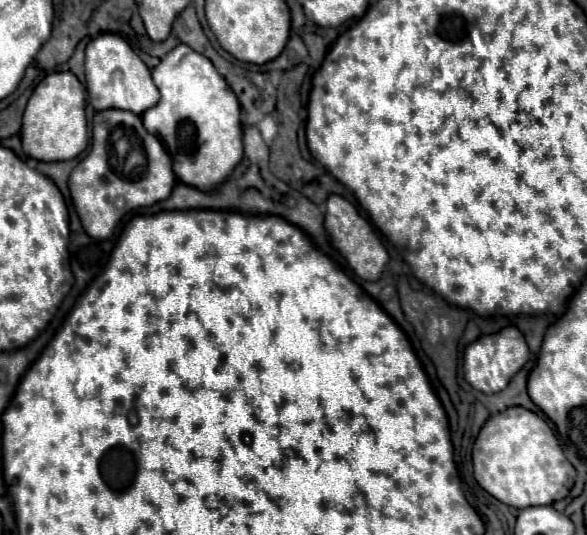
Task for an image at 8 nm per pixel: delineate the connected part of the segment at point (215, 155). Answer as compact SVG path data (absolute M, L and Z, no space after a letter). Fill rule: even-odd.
M185 43L171 49L151 73L161 99L141 115L143 125L165 143L179 181L201 191L213 191L227 181L235 165L243 159L241 107L237 95L227 87L211 61Z

